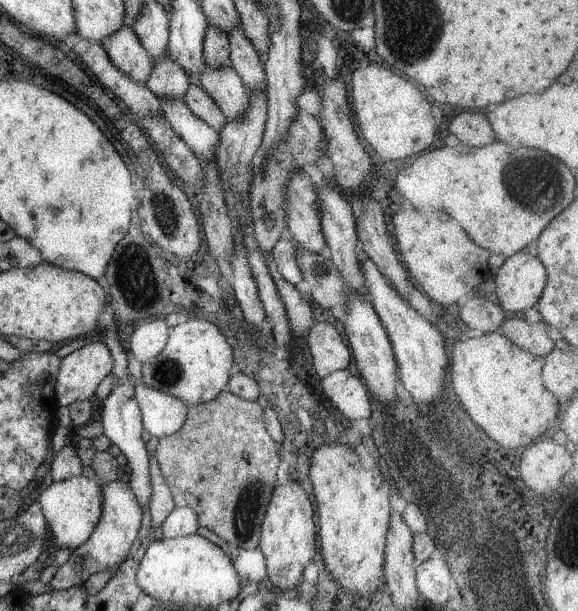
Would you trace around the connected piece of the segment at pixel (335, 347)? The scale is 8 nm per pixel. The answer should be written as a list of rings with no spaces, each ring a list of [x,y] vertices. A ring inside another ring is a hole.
[[[317,322],[311,328],[307,345],[313,357],[315,373],[321,379],[333,371],[347,369],[351,363],[350,347],[329,322]]]

